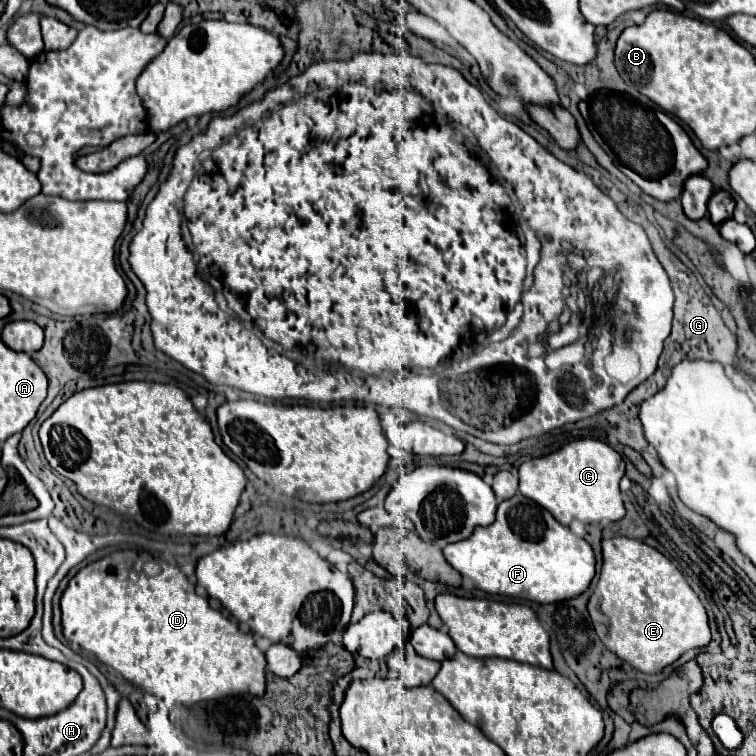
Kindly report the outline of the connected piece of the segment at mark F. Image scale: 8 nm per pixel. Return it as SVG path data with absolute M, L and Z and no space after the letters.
M520 493L498 505L496 521L492 525L476 527L476 531L468 539L446 545L444 557L462 577L472 579L472 583L486 593L518 597L538 603L562 601L584 593L596 573L592 547L582 537L576 537L568 527L560 525L544 507Z

